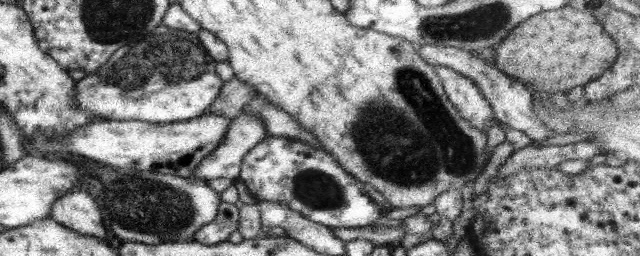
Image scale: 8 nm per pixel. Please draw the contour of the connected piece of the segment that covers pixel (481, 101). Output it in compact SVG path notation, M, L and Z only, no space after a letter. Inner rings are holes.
M437 65L436 71L447 98L451 100L460 116L486 134L494 112L476 83L448 67Z

